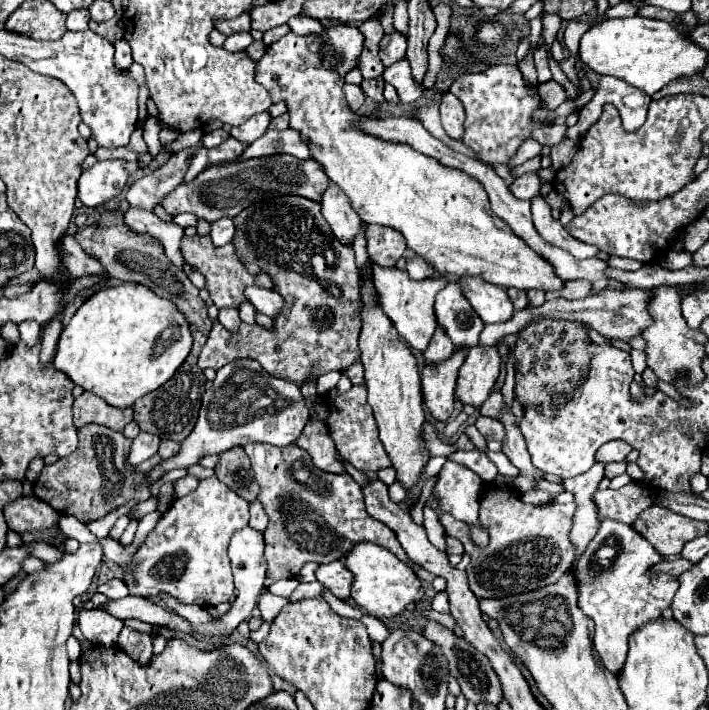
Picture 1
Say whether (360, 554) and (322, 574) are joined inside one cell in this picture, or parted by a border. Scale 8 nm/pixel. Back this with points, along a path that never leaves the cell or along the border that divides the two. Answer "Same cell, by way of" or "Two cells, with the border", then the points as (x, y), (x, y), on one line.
Two cells, with the border (344, 560), (344, 562), (346, 563), (346, 568), (349, 568), (349, 571), (354, 573), (354, 583), (351, 587), (351, 602)

